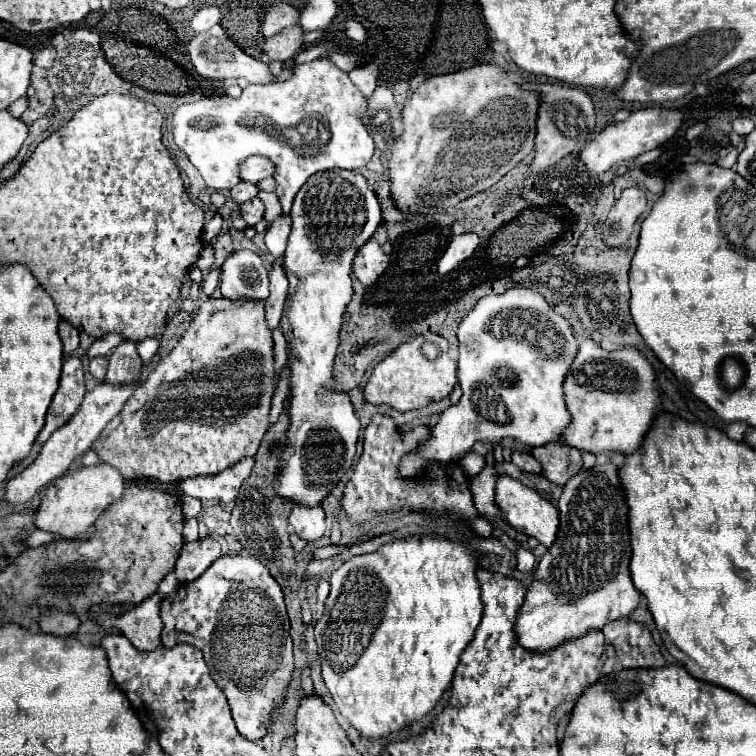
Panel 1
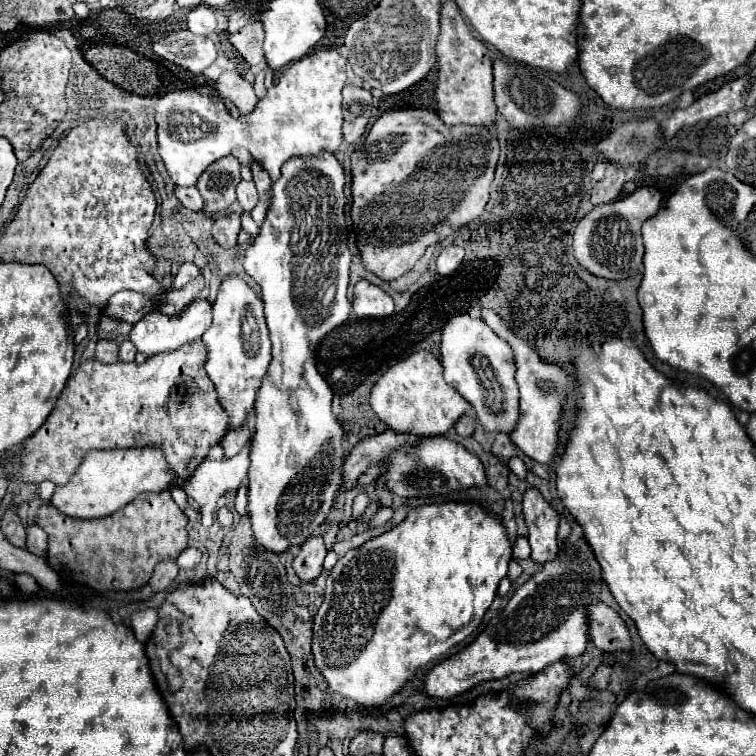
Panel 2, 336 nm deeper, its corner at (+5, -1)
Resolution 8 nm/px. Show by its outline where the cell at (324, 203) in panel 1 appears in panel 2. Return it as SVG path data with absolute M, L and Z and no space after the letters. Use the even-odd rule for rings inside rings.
M331 152L321 156L291 158L281 168L281 178L273 184L273 202L261 230L245 252L245 270L261 286L265 298L265 318L273 346L273 360L261 382L255 402L255 436L249 466L249 516L257 542L271 552L285 552L291 544L303 544L327 520L335 496L343 486L345 438L347 430L333 412L333 388L317 370L317 348L321 340L351 314L347 300L349 284L349 232L345 224L345 170Z

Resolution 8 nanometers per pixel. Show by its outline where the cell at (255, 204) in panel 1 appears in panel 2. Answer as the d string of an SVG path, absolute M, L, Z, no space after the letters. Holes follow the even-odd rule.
M223 214L221 218L215 220L213 224L213 238L223 246L223 248L233 248L237 244L237 234L241 230L241 218L239 214Z

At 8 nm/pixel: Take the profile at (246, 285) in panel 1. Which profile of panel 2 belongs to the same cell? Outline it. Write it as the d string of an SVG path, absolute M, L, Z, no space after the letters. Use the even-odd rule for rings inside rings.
M229 274L213 302L213 324L203 334L207 346L205 370L213 380L223 408L229 412L229 428L241 426L245 416L253 412L255 394L261 386L261 378L271 362L271 342L263 316L263 300L255 290L237 274Z

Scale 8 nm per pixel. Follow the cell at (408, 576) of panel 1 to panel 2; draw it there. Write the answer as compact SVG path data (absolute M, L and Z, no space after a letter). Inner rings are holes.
M465 502L413 508L393 530L349 550L329 572L325 600L313 620L311 650L329 692L351 698L363 708L393 698L419 668L463 642L481 624L499 580L507 574L509 560L511 544L503 524L481 506Z

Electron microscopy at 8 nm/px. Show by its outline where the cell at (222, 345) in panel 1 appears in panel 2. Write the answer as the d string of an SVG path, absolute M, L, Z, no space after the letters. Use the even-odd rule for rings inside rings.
M197 338L195 342L189 342L179 350L173 350L169 354L157 354L143 364L101 364L97 360L81 364L77 372L69 378L45 424L21 446L21 456L15 458L13 466L17 470L17 476L21 476L25 482L53 480L57 486L61 486L69 482L69 478L83 462L83 456L93 448L109 450L157 446L163 450L163 456L173 474L181 480L187 480L207 458L209 448L221 444L227 432L229 416L217 398L211 378L205 374L205 344L201 338Z

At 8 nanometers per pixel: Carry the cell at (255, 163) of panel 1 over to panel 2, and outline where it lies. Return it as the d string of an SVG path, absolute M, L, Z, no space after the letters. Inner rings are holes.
M225 156L213 162L199 178L197 188L203 194L207 206L205 214L213 216L219 210L227 210L235 200L235 186L241 182L241 164L235 156Z

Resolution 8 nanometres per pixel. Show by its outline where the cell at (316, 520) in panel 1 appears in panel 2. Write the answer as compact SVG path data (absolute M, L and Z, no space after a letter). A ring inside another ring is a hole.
M315 534L313 538L309 538L309 542L301 544L299 556L295 556L293 560L293 570L301 580L313 580L321 572L325 554L327 554L327 548L323 544L323 536Z

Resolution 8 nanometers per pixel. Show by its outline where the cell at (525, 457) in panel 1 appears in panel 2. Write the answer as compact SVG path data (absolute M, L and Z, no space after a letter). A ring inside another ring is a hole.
M531 486L523 494L523 514L527 522L527 538L531 544L531 558L539 564L557 556L557 524L559 516L553 506Z

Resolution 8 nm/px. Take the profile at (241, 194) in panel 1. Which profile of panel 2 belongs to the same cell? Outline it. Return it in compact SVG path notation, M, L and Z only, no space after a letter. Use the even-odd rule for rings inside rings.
M241 180L237 184L237 200L241 202L243 210L245 212L251 212L259 200L259 194L257 194L257 188L255 188L255 182L245 182Z

